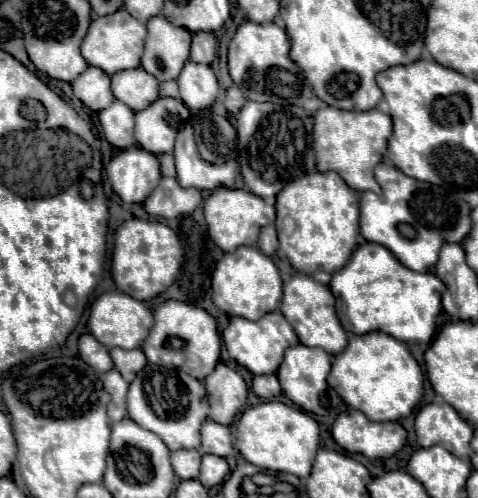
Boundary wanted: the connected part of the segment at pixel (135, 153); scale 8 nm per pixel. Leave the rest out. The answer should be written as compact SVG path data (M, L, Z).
M133 146L113 156L107 176L123 202L143 204L161 180L161 166L157 156L145 152L141 146Z

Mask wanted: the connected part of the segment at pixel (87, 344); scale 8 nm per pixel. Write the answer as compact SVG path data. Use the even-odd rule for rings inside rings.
M83 334L79 338L79 356L97 372L107 372L113 368L109 350L91 334Z

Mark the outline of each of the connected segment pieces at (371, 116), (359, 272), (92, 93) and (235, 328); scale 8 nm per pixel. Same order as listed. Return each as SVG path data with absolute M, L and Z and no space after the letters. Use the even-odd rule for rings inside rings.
M325 106L315 114L312 130L312 149L315 150L317 168L321 172L337 172L353 190L381 192L373 178L373 168L383 160L387 150L387 140L391 136L391 116L379 112L377 108L367 112L345 112L341 108Z
M365 242L353 252L351 260L333 274L329 288L331 292L337 292L337 296L341 296L341 300L345 302L347 316L349 322L353 324L355 334L367 334L379 330L401 342L431 342L435 334L435 322L441 312L441 294L445 292L445 284L435 274L413 272L405 268L385 246L373 242Z
M89 66L77 80L71 82L73 86L73 94L91 110L99 112L105 110L113 100L113 92L111 92L111 80L109 76L95 66Z
M269 312L261 320L251 322L247 318L231 318L229 326L223 330L223 342L231 358L235 358L241 366L245 366L253 374L273 374L277 372L283 352L289 346L295 346L299 342L297 334L293 332L291 324L281 316L281 312Z

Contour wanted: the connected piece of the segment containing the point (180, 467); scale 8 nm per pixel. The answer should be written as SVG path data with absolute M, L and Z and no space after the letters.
M177 450L177 452L171 452L171 464L175 474L181 480L197 478L197 472L201 466L201 454L197 450Z

